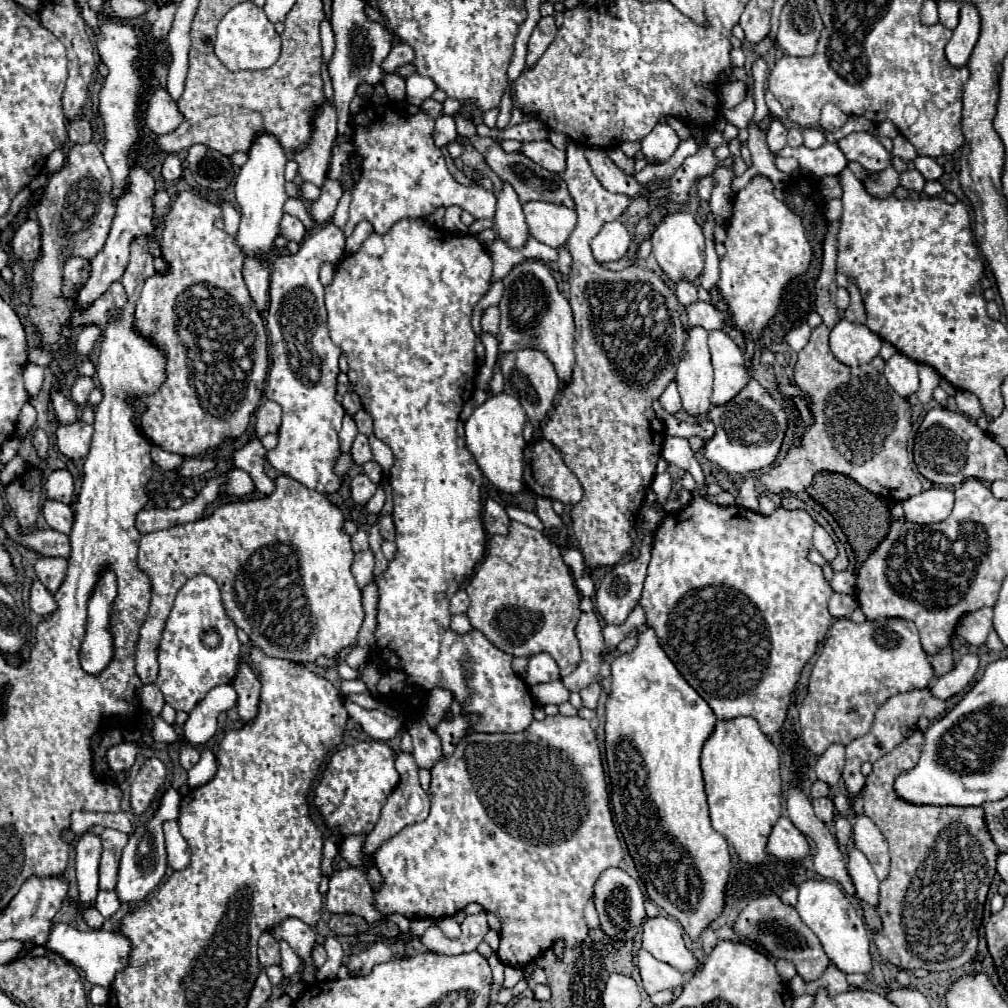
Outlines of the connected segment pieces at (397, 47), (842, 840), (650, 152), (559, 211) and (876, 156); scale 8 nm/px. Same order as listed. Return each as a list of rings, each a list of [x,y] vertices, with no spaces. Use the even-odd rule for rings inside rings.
[[[398,42],[398,44],[394,44],[394,48],[390,50],[390,54],[382,60],[382,70],[384,70],[386,74],[392,74],[398,66],[408,64],[410,60],[414,60],[414,50],[412,50],[408,44]]]
[[[836,816],[836,840],[838,840],[838,844],[840,844],[842,848],[848,844],[850,834],[852,834],[852,826],[850,826],[848,818]]]
[[[656,124],[654,130],[642,140],[642,152],[648,160],[668,160],[680,144],[676,130],[670,124]]]
[[[528,202],[524,214],[530,236],[552,248],[564,246],[576,226],[576,212],[558,204]]]
[[[854,132],[842,138],[838,146],[848,160],[860,162],[872,174],[888,168],[892,162],[892,154],[870,132]]]

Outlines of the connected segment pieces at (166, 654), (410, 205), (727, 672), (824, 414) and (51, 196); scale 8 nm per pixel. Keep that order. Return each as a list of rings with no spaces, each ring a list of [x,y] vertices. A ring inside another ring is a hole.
[[[206,574],[194,576],[178,592],[176,604],[166,622],[160,640],[160,672],[156,686],[174,710],[190,712],[214,686],[230,684],[234,680],[240,662],[240,648],[242,644],[236,636],[236,626],[224,610],[218,584]]]
[[[368,106],[364,112],[354,116],[354,138],[348,138],[354,142],[342,140],[342,144],[338,144],[336,140],[328,174],[342,176],[342,184],[352,188],[350,218],[344,226],[346,236],[350,236],[362,220],[370,222],[376,234],[386,234],[398,220],[422,220],[440,206],[460,206],[474,218],[494,218],[496,196],[478,184],[462,186],[452,178],[442,152],[434,146],[434,140],[430,140],[432,128],[434,120],[424,112],[404,118],[390,106]],[[352,154],[364,156],[358,182],[348,176],[346,168]]]
[[[694,496],[690,506],[668,514],[664,518],[662,526],[656,530],[654,546],[652,546],[652,560],[648,566],[648,576],[644,580],[640,599],[640,605],[646,610],[646,624],[656,630],[658,642],[662,644],[662,648],[666,650],[670,660],[676,664],[678,672],[710,704],[710,708],[714,710],[718,720],[752,716],[760,724],[760,730],[766,736],[778,732],[780,726],[784,724],[792,690],[796,688],[796,682],[800,678],[800,670],[812,658],[818,642],[824,640],[824,636],[832,624],[832,616],[828,612],[828,600],[834,594],[834,590],[830,588],[830,582],[824,578],[822,568],[818,564],[808,562],[808,558],[806,558],[808,550],[812,548],[814,526],[816,526],[816,522],[806,510],[776,508],[774,514],[762,516],[758,512],[750,512],[750,510],[738,508],[738,506],[716,506],[716,504],[706,502],[702,496]]]
[[[818,326],[812,330],[808,344],[798,352],[792,382],[808,396],[814,424],[804,430],[800,444],[790,446],[778,466],[758,476],[758,482],[770,494],[804,492],[816,472],[844,474],[866,490],[890,500],[908,500],[922,492],[920,476],[906,452],[910,404],[888,386],[882,368],[884,360],[880,356],[862,368],[848,368],[830,354],[828,328]]]
[[[76,144],[68,150],[64,168],[50,178],[46,194],[40,200],[40,204],[36,206],[36,214],[38,214],[40,230],[42,230],[42,258],[38,260],[38,264],[32,270],[30,320],[40,330],[42,340],[48,344],[58,340],[60,328],[66,326],[66,320],[70,316],[70,302],[62,300],[62,294],[60,294],[60,290],[62,290],[62,252],[78,252],[78,256],[94,258],[102,250],[102,246],[108,238],[110,226],[112,226],[112,218],[116,214],[116,204],[110,198],[110,190],[112,190],[112,178],[110,178],[110,170],[102,158],[100,148],[96,144]]]

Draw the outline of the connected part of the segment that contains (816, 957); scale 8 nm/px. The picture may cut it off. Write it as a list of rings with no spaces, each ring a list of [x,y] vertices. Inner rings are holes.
[[[774,894],[750,900],[750,904],[740,912],[738,920],[734,922],[734,932],[742,940],[750,940],[756,946],[760,944],[762,950],[766,950],[766,954],[770,954],[770,958],[782,958],[782,960],[792,962],[796,966],[798,976],[804,982],[818,980],[822,976],[822,972],[830,966],[830,960],[824,954],[818,936],[800,920],[794,906],[784,904]]]

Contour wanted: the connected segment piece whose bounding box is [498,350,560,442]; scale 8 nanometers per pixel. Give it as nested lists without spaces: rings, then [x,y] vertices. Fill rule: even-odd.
[[[520,350],[520,352],[512,352],[512,354],[498,354],[498,364],[502,370],[502,376],[506,380],[504,384],[504,392],[506,394],[518,394],[518,400],[522,404],[522,408],[528,414],[528,420],[534,428],[534,438],[532,442],[540,440],[540,422],[542,418],[546,418],[546,414],[552,408],[552,402],[560,390],[560,382],[558,376],[554,372],[554,366],[550,364],[550,360],[546,360],[546,356],[542,356],[542,352],[534,352],[534,350]]]

